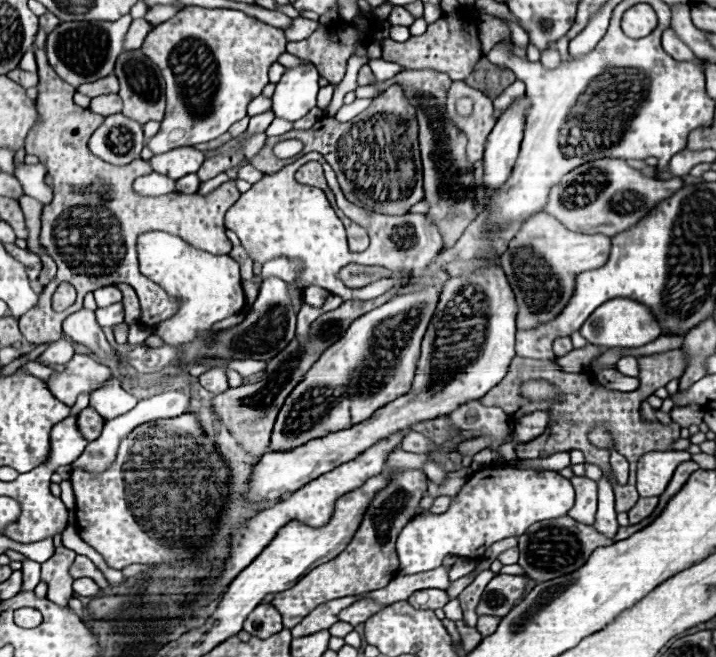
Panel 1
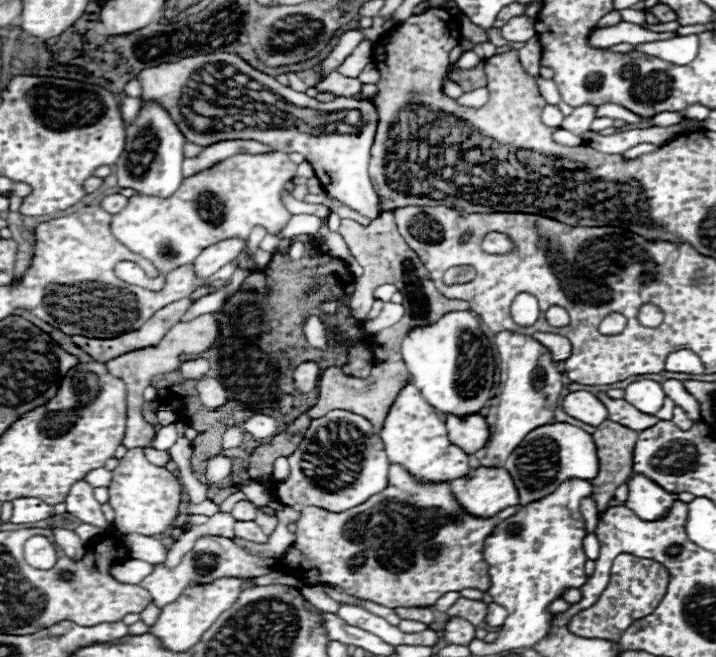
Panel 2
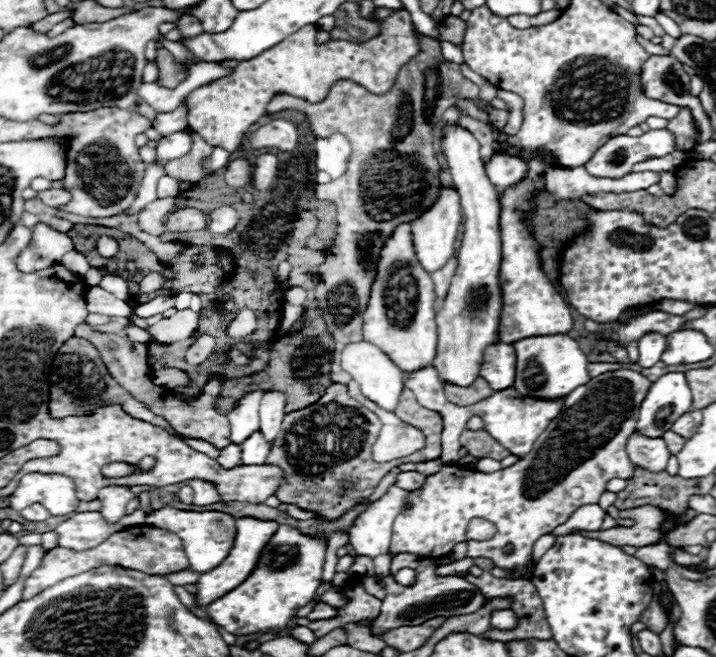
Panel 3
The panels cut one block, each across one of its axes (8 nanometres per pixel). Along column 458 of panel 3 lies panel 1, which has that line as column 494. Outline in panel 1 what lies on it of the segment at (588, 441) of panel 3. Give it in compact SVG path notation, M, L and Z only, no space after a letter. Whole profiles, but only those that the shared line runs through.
M496 466L482 468L452 498L452 504L444 514L420 516L416 520L410 520L402 528L396 540L396 550L400 558L398 576L420 574L438 568L442 564L442 558L448 554L480 558L494 542L520 536L534 522L566 516L572 506L572 484L558 472L536 472Z

